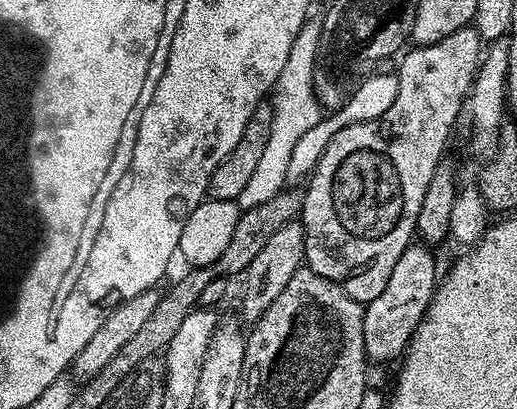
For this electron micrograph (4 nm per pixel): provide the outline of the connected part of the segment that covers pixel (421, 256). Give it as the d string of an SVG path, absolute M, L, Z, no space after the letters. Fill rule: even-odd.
M423 242L409 243L402 257L398 257L398 265L394 265L394 273L390 273L390 281L386 281L386 289L382 289L382 293L378 293L378 297L374 297L374 301L364 307L362 337L366 353L373 364L386 363L403 356L408 350L408 342L428 312L436 292L438 274L436 259L427 250L431 251Z

